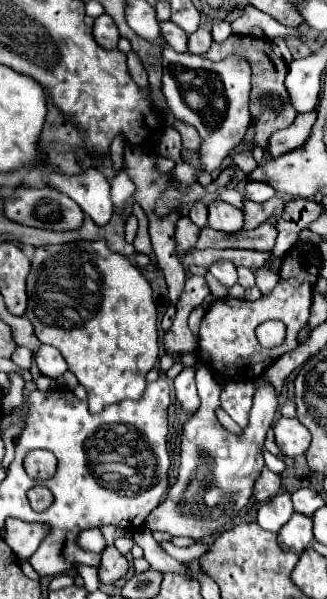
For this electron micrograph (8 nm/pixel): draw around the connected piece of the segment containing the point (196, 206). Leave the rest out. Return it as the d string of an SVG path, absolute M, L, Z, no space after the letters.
M197 201L189 207L189 219L197 225L197 227L205 227L207 225L207 207L203 201Z

